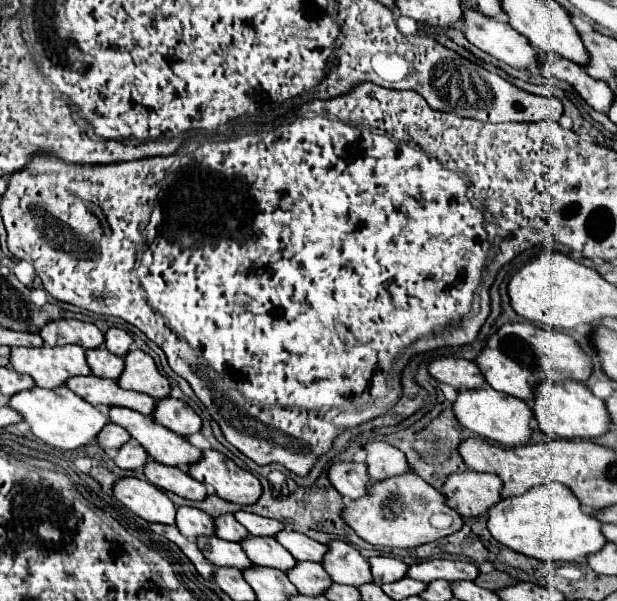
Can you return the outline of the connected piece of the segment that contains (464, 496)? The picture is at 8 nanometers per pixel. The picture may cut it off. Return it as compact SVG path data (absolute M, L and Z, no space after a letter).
M474 470L448 476L442 494L460 516L484 516L502 500L502 480L496 474Z

